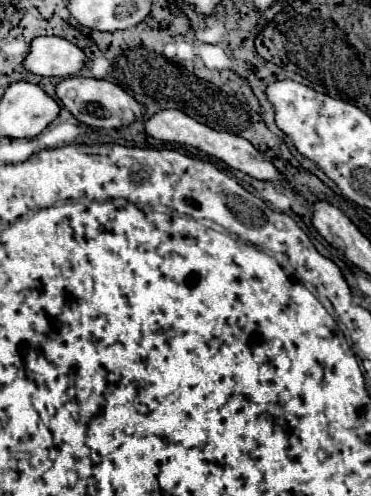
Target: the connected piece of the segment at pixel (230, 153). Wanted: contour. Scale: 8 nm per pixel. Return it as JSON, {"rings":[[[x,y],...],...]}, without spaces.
{"rings":[[[166,109],[166,111],[158,111],[156,115],[152,115],[146,123],[144,123],[144,131],[146,135],[154,137],[154,139],[160,139],[160,141],[168,141],[168,143],[178,143],[178,145],[188,145],[188,147],[196,147],[200,151],[204,151],[206,155],[212,155],[212,157],[218,157],[220,161],[224,161],[228,167],[232,169],[238,169],[246,175],[252,175],[256,179],[280,179],[280,173],[276,171],[276,167],[266,161],[254,147],[252,143],[248,143],[246,139],[238,137],[238,135],[232,135],[232,133],[226,133],[226,131],[214,131],[198,121],[194,121],[192,117],[184,115],[182,111],[176,111],[176,109]]]}

